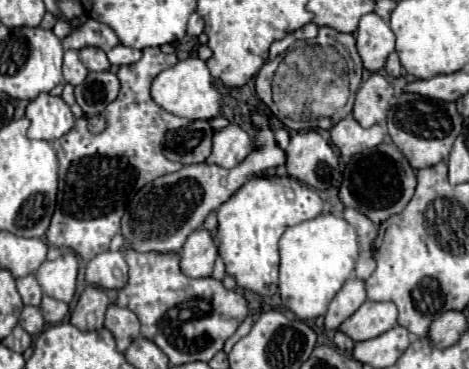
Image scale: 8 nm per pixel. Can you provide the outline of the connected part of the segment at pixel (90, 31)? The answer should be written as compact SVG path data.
M89 18L79 30L73 30L73 34L69 34L65 40L63 40L63 48L73 48L73 50L79 50L83 46L97 46L105 52L109 52L113 46L119 44L119 38L117 34L105 26L103 22L97 22L93 18Z

